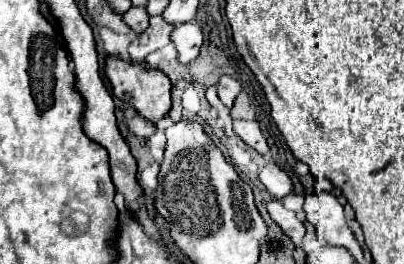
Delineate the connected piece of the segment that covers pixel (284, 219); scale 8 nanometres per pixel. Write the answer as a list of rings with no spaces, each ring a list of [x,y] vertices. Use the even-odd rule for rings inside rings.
[[[271,199],[269,203],[265,203],[265,209],[269,213],[269,217],[283,229],[283,233],[295,243],[299,245],[303,235],[305,235],[305,225],[297,219],[297,215],[289,209],[283,207],[283,203],[279,199]]]

